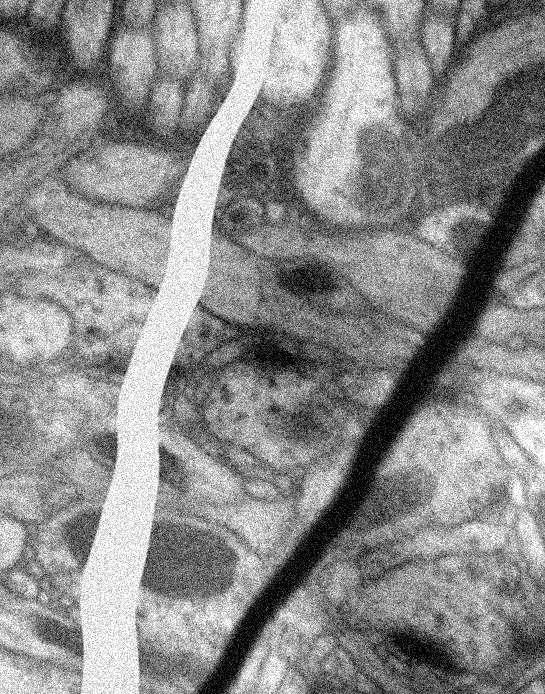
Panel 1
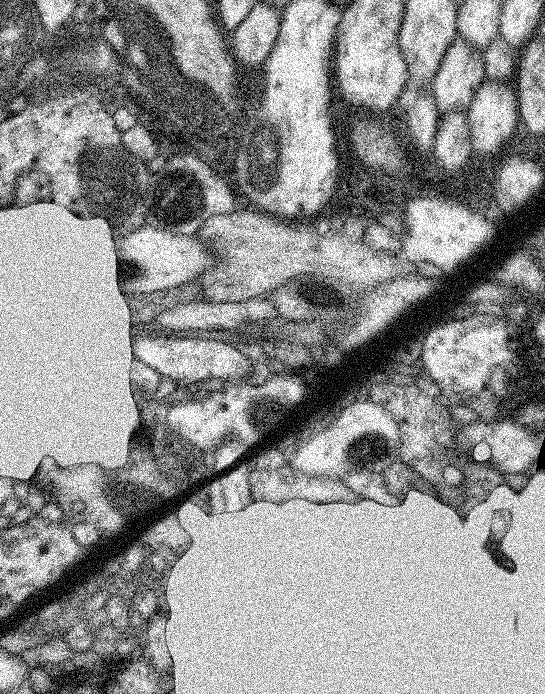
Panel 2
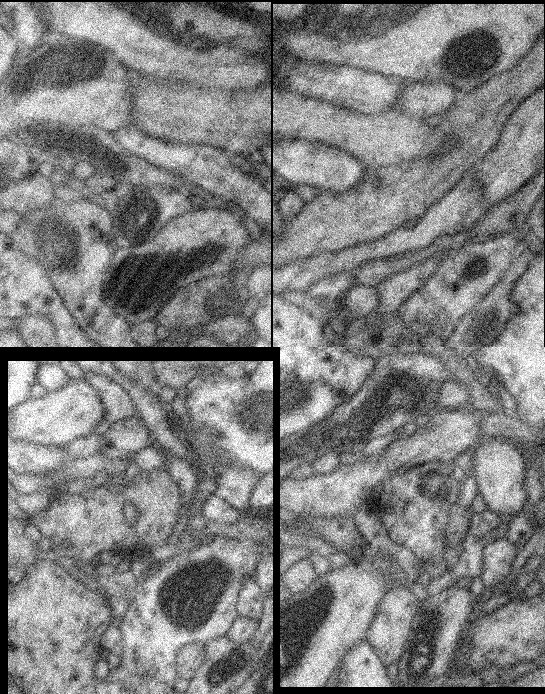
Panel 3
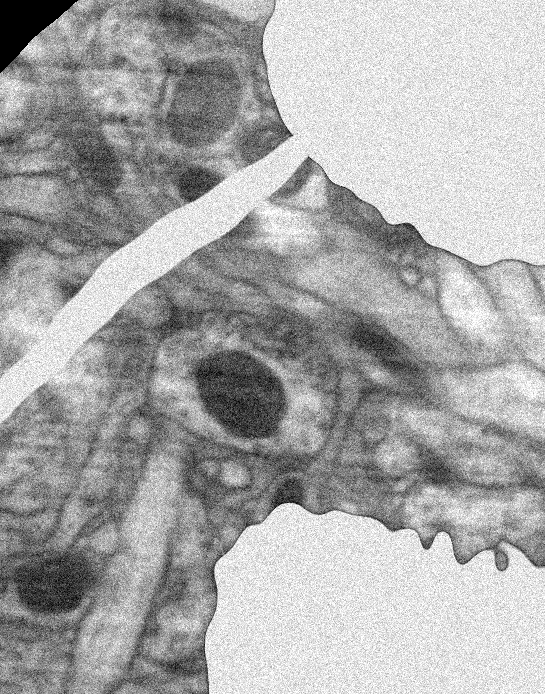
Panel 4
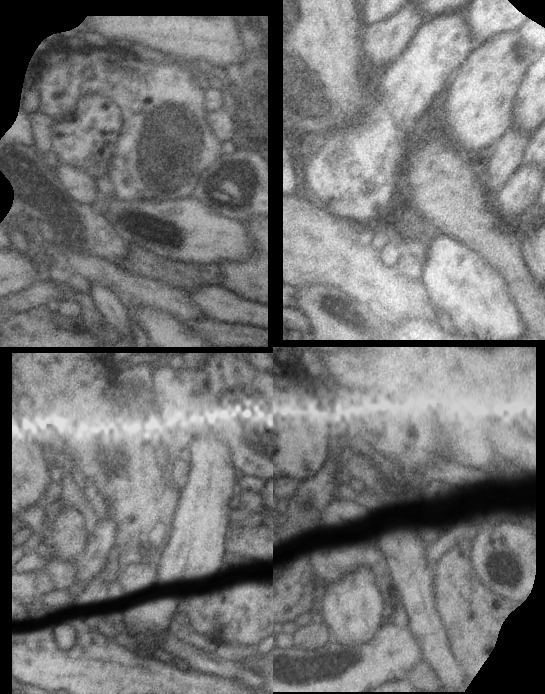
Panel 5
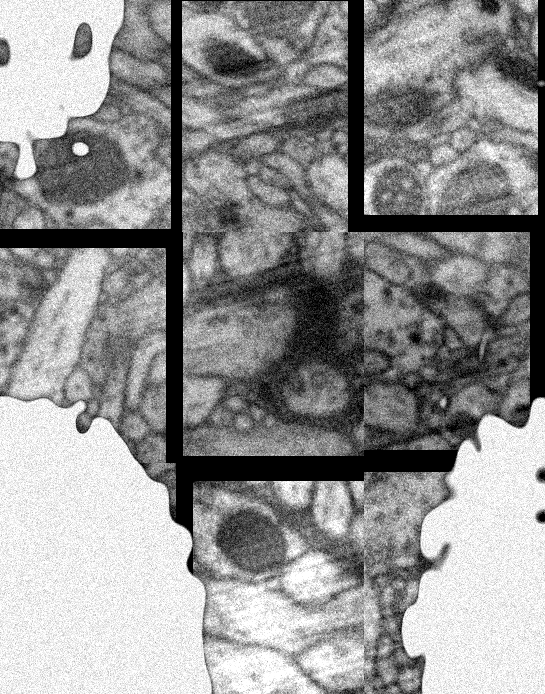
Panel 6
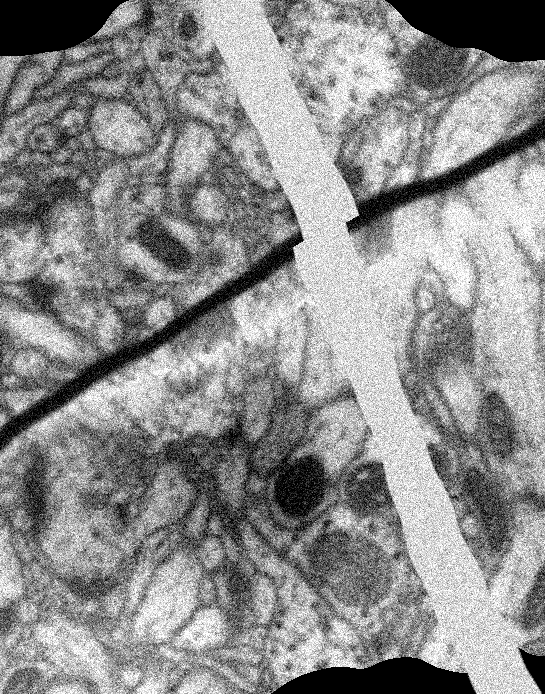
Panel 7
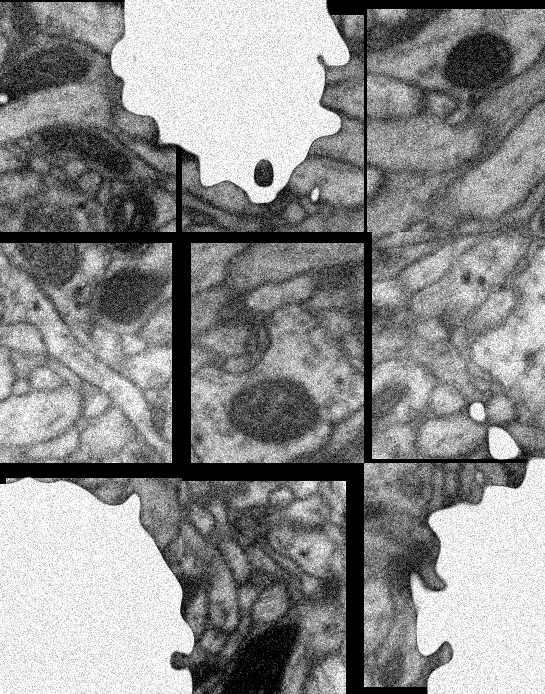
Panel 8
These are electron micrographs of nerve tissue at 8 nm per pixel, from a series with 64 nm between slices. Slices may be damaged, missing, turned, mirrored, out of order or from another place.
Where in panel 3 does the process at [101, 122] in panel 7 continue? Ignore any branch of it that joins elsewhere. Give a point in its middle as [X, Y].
[499, 471]

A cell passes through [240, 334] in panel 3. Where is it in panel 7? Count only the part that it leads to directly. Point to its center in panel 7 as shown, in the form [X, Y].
[257, 397]

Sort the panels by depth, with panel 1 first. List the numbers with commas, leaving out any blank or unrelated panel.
1, 2, 5, 6, 4, 7, 8, 3

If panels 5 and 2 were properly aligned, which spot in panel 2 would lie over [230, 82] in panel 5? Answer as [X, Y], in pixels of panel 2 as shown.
[133, 96]

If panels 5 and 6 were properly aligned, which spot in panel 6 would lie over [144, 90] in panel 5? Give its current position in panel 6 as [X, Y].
[525, 174]

